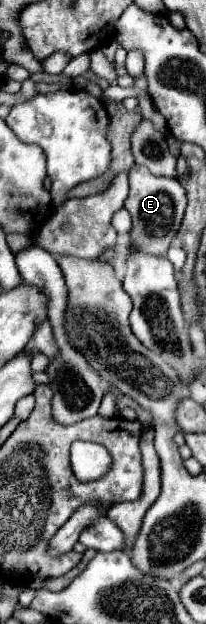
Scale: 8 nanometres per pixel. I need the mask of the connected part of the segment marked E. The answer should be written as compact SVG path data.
M134 165L130 169L130 193L124 207L134 221L134 229L130 233L132 245L152 255L164 255L182 223L186 209L186 193L178 179L156 177L146 167Z

